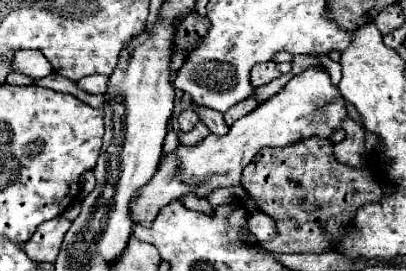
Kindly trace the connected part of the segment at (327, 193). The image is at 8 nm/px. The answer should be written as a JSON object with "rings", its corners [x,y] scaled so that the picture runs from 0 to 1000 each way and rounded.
{"rings":[[[764,506],[739,528],[685,542],[685,550],[645,550],[621,601],[596,638],[596,690],[626,727],[631,756],[660,786],[685,830],[680,897],[655,897],[650,911],[675,934],[808,934],[828,926],[833,897],[857,867],[872,830],[877,771],[901,749],[926,749],[941,734],[941,705],[931,668],[916,653],[911,624],[872,624],[833,601],[818,579],[818,520]]]}

